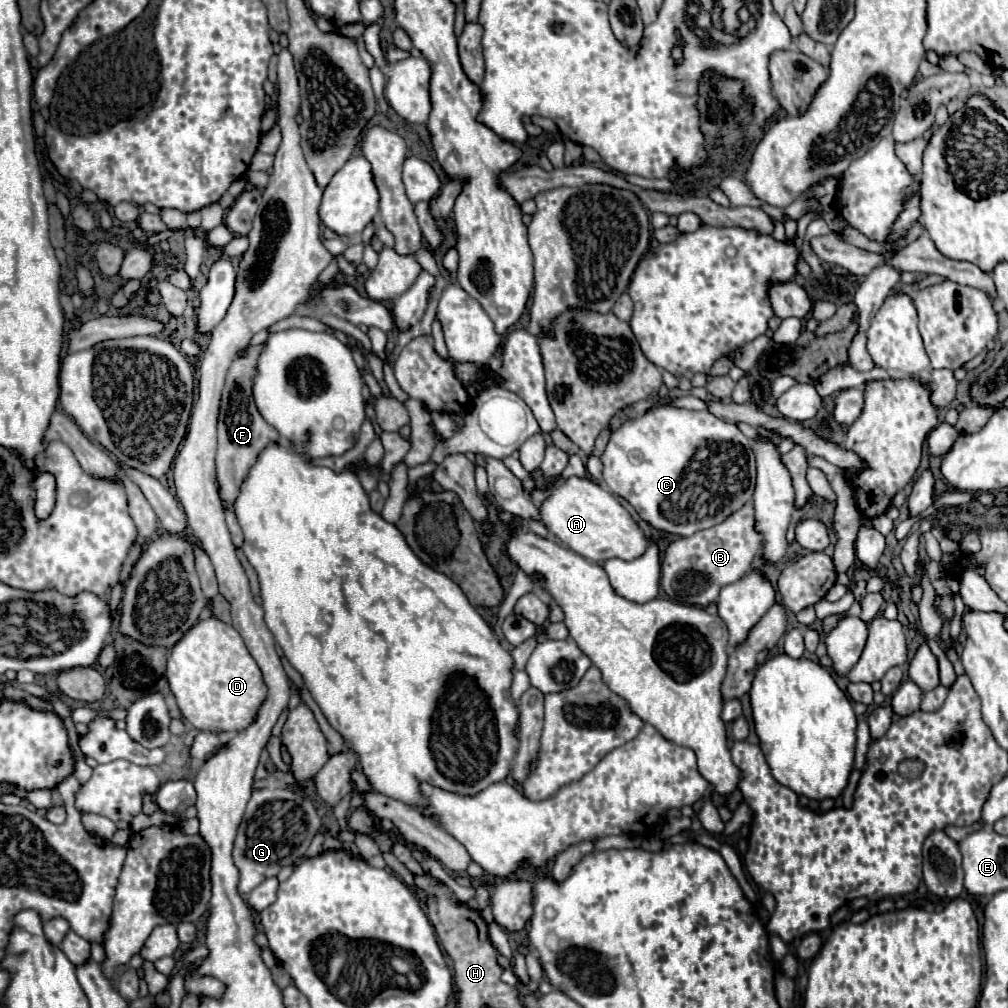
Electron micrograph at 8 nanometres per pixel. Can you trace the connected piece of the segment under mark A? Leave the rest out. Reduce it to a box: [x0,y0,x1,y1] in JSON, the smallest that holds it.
[539,476,649,562]

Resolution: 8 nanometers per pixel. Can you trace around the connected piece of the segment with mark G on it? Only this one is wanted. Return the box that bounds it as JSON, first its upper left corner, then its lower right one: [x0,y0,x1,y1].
[233,788,321,892]

